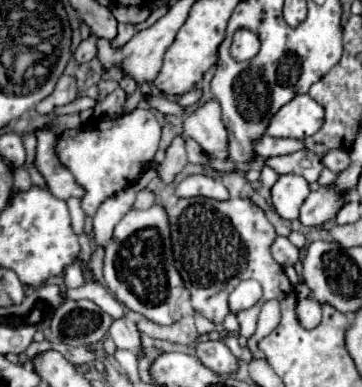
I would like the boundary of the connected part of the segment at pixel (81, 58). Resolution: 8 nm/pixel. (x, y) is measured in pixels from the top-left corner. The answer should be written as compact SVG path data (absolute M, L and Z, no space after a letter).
M90 33L90 37L84 39L84 41L78 45L78 49L76 49L76 53L74 53L74 57L76 57L78 63L88 63L88 61L92 61L92 59L96 57L96 53L98 53L96 41L98 41L98 37L96 37L94 33Z

